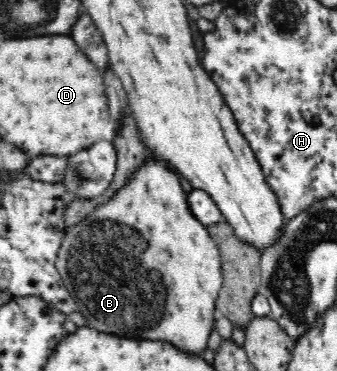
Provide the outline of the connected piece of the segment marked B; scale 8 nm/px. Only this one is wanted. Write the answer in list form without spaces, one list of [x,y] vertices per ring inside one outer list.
[[[148,150],[146,161],[126,179],[126,185],[122,185],[120,189],[116,189],[116,193],[112,193],[112,197],[103,199],[103,203],[99,204],[92,213],[76,225],[66,226],[66,235],[62,239],[55,261],[56,269],[64,282],[64,286],[68,289],[68,293],[76,302],[76,312],[82,313],[86,317],[86,325],[94,327],[98,331],[104,333],[112,333],[118,337],[136,337],[136,339],[162,339],[162,341],[170,341],[172,345],[176,345],[178,349],[186,351],[186,353],[194,353],[200,355],[203,349],[208,349],[208,335],[214,327],[214,310],[216,297],[222,287],[222,264],[217,243],[210,237],[206,226],[196,217],[194,217],[187,198],[188,193],[182,189],[180,184],[180,175],[175,167],[172,167],[167,161],[158,159]]]

